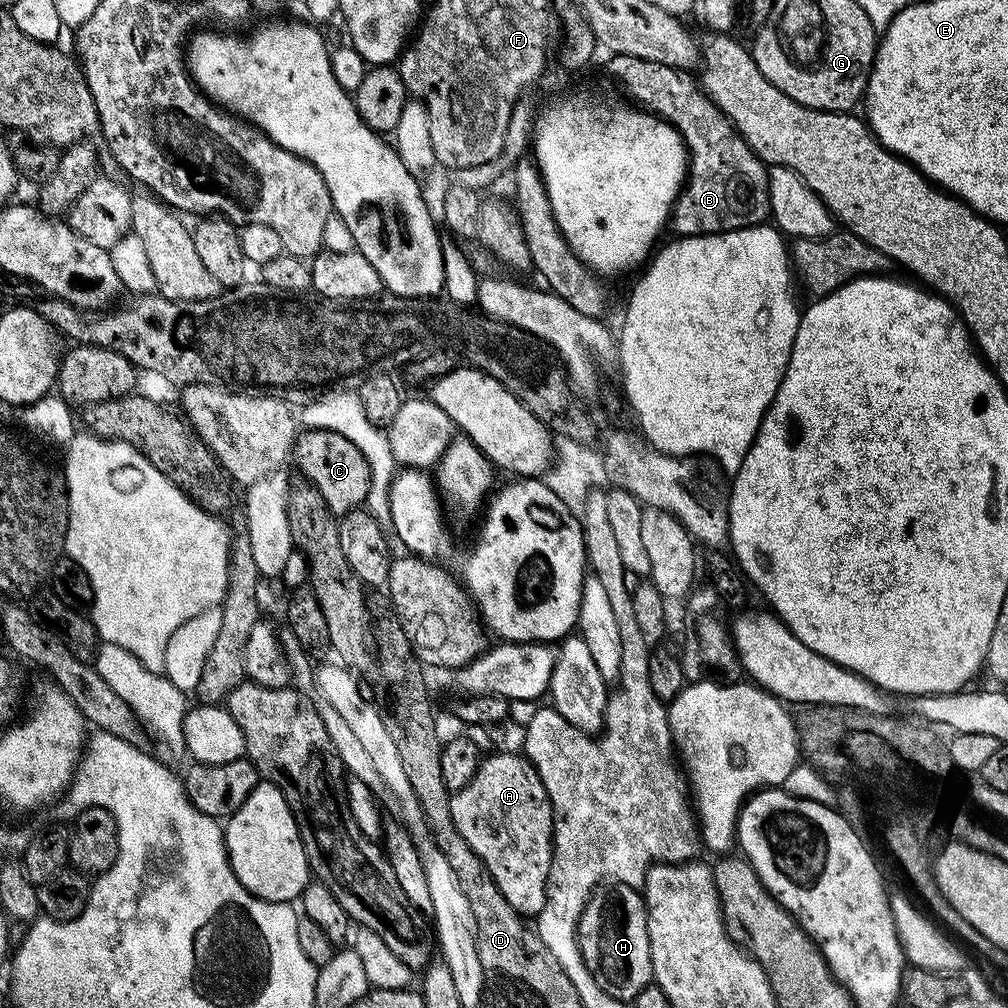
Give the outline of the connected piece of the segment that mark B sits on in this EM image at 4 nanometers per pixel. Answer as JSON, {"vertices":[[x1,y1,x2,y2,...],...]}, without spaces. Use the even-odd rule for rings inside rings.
{"vertices":[[612,54,607,57,608,60,608,72,614,79,620,83,619,91,623,93,625,97,633,105,639,106,643,111,651,112,654,116,659,116,661,120,672,124,673,127,680,132,680,136,684,139,684,146,688,150,688,175,686,177,686,183,683,188,680,189,680,195,677,196,675,204,672,205,672,215,670,217,670,228,673,228,677,237,681,236,698,236,705,232,729,232,730,230,738,230,739,228,752,228,755,224,765,223,769,219,770,213,768,211,768,168,764,161,760,160,750,150,750,146,743,138,738,134,735,126,732,125,732,121,728,119,728,116,722,114,722,110,716,103,704,92,700,87,697,77,693,75,691,71,683,68,671,68,666,66,662,62,650,62,646,58,634,58,630,54,622,54,621,56]]}

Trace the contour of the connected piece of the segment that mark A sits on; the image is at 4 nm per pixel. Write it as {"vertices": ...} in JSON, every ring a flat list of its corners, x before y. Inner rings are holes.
{"vertices":[[512,752,485,755,474,778,462,790,451,793,448,801,458,834,482,858,498,890,502,890,502,898,525,918,539,916,546,906,552,865,552,803,528,757]]}

